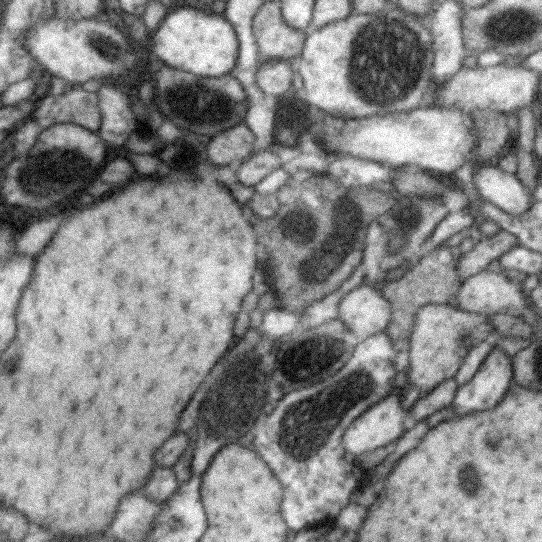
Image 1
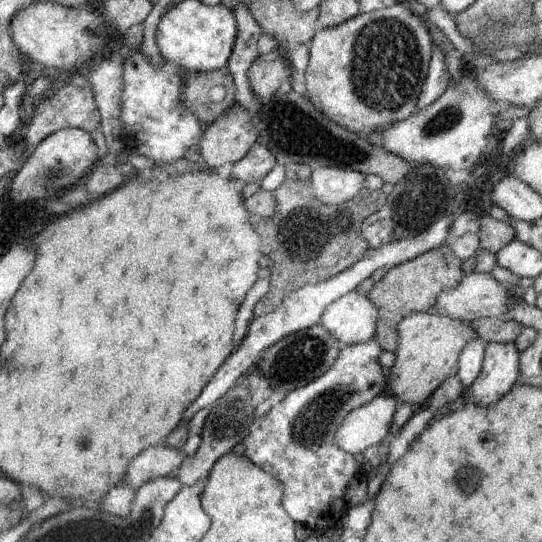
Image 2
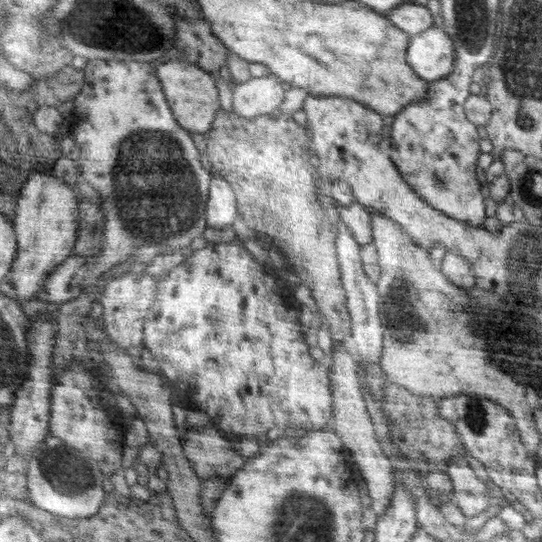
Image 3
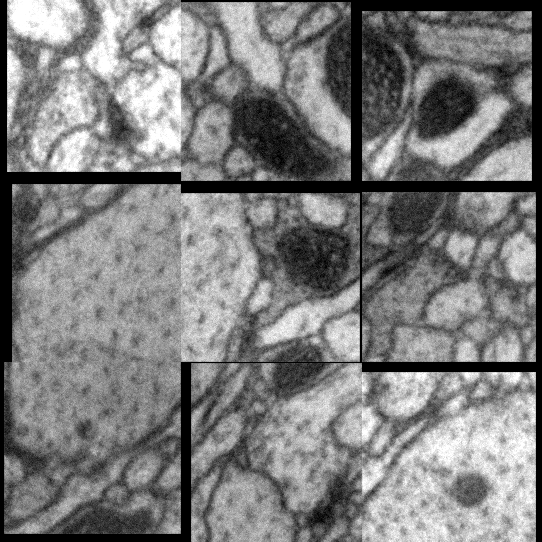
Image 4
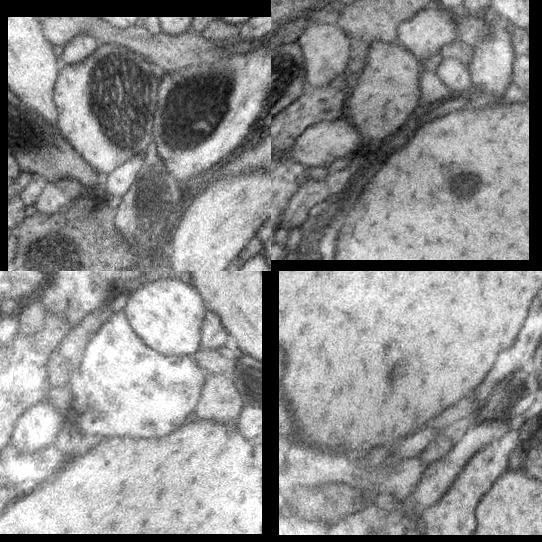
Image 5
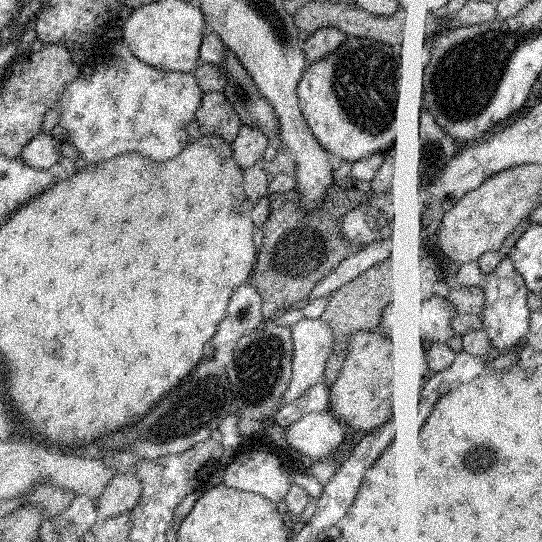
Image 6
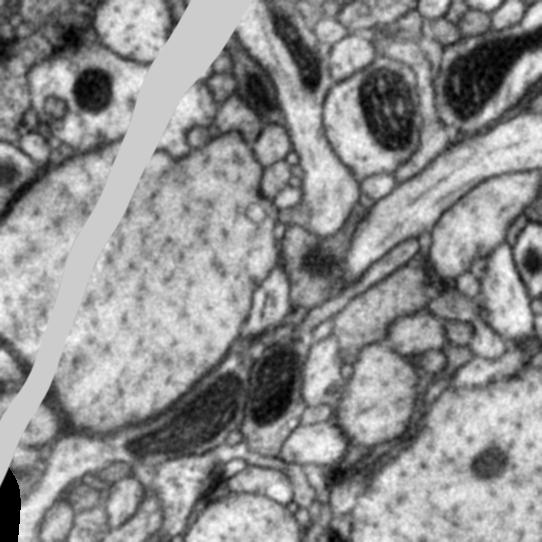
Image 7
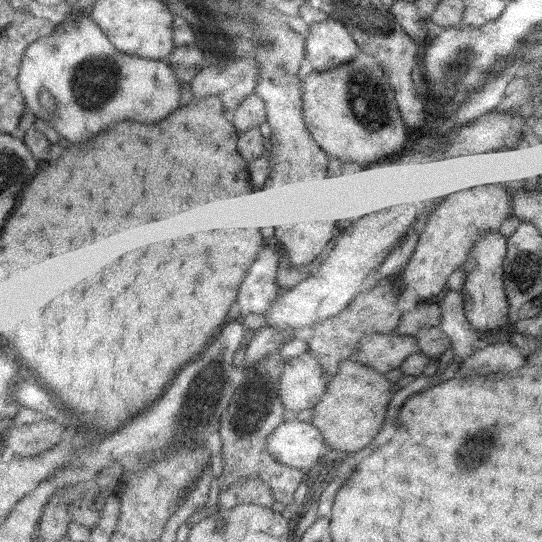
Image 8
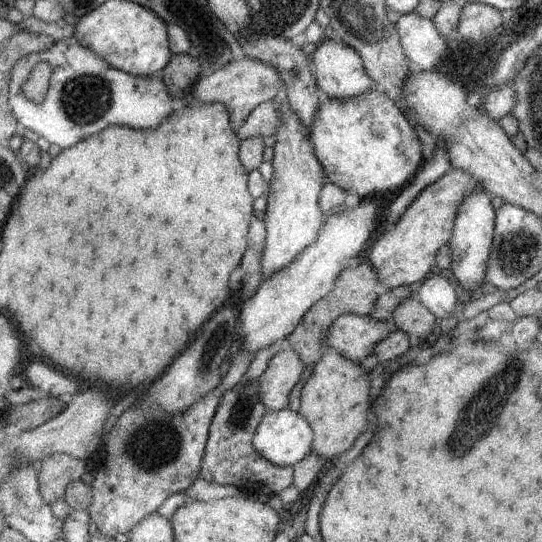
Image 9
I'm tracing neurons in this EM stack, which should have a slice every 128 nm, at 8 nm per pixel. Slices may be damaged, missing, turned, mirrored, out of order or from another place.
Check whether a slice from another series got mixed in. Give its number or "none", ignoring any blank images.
3

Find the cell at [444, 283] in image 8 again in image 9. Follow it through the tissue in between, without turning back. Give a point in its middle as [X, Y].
[403, 256]

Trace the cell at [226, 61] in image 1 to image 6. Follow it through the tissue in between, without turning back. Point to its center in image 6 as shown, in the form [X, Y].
[169, 34]

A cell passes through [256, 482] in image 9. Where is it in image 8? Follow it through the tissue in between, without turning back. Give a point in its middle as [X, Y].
[257, 408]

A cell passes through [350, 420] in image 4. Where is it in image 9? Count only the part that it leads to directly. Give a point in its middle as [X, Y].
[285, 437]

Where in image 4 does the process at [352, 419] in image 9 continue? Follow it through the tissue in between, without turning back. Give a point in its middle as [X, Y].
[407, 387]

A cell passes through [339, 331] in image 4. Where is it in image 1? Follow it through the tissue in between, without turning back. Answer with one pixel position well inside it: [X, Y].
[366, 311]

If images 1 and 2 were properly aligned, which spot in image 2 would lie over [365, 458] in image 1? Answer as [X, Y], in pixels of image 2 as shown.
[371, 457]

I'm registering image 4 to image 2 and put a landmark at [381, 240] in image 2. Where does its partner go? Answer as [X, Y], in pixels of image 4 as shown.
[379, 254]

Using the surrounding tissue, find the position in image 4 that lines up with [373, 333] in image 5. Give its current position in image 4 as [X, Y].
[105, 356]

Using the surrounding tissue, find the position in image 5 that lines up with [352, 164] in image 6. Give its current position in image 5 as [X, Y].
[100, 185]

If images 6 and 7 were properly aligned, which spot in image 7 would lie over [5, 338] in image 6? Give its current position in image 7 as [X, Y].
[12, 333]

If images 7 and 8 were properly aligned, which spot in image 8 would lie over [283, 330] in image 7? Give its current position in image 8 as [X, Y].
[273, 329]

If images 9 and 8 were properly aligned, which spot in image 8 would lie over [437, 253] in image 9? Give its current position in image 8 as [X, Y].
[443, 272]

